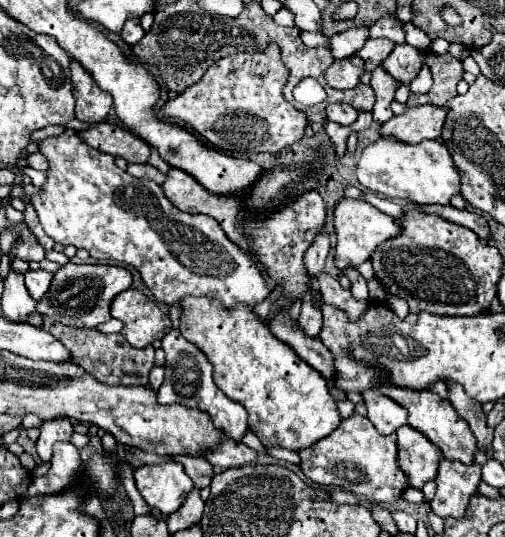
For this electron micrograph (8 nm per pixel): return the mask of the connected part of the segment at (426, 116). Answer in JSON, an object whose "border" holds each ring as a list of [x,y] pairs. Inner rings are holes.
{"border":[[[421,105],[407,109],[403,115],[393,115],[381,125],[381,137],[393,137],[403,143],[421,143],[423,139],[437,139],[445,121],[445,107]]]}

